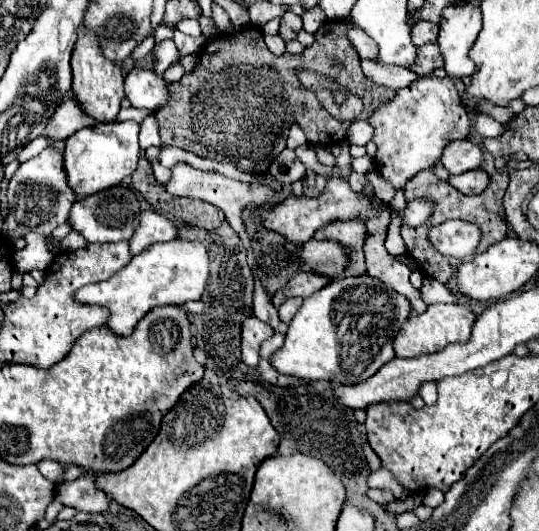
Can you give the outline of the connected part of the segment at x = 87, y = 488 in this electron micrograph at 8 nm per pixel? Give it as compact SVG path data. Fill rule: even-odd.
M83 475L77 481L65 481L57 485L57 499L65 507L89 513L105 513L109 509L109 497L95 487L91 475Z

